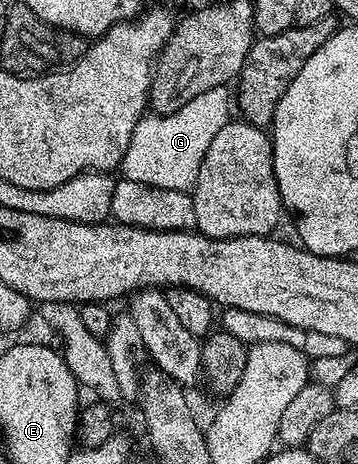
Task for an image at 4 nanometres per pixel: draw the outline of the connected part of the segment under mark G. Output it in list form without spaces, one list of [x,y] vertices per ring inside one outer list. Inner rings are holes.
[[[218,86],[209,92],[201,92],[197,100],[189,100],[189,104],[177,108],[177,112],[151,112],[140,118],[123,157],[122,177],[158,189],[190,191],[199,175],[201,160],[205,160],[209,144],[213,144],[213,136],[217,136],[232,117],[233,94],[229,91],[227,86]]]

